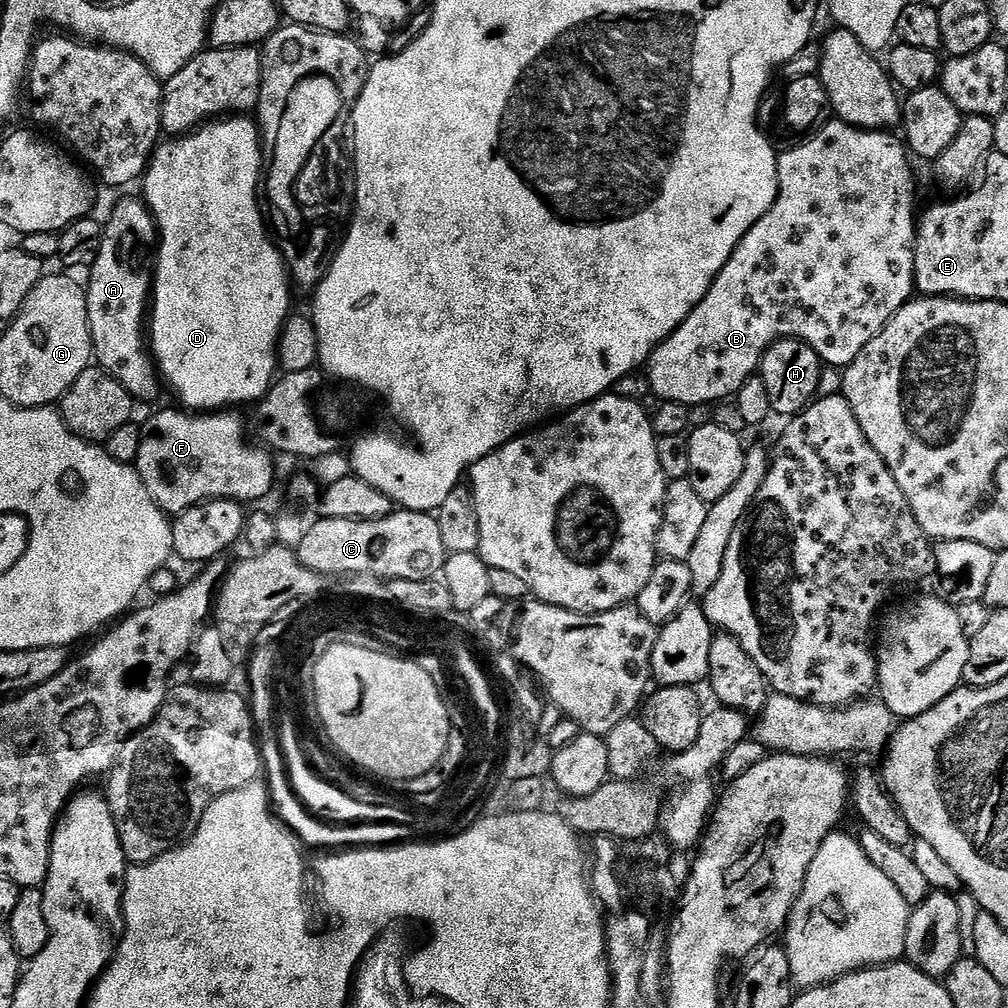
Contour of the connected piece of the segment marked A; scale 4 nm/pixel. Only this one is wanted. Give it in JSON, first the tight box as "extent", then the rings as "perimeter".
{"extent":[87,199,162,401],"perimeter":[[[143,199],[120,200],[103,221],[97,260],[87,273],[88,325],[94,360],[131,394],[133,401],[156,400],[162,381],[146,343],[146,313],[150,308],[150,252],[158,244],[156,222]]]}

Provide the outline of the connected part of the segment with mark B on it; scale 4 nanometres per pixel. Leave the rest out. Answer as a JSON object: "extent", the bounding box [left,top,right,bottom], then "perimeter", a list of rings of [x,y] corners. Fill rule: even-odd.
{"extent":[646,119,918,406],"perimeter":[[[833,119],[814,138],[810,138],[804,144],[789,147],[788,152],[781,151],[776,161],[778,170],[778,182],[780,193],[776,196],[774,206],[761,218],[738,242],[734,254],[722,266],[722,270],[716,275],[716,280],[710,286],[706,298],[694,306],[694,310],[652,352],[646,365],[646,371],[650,378],[652,393],[658,395],[664,401],[678,402],[689,406],[695,404],[715,405],[717,402],[727,401],[735,397],[736,391],[748,381],[751,376],[757,375],[760,359],[764,357],[764,351],[775,344],[777,340],[800,340],[810,345],[820,355],[825,365],[833,364],[837,370],[843,370],[862,354],[866,342],[873,340],[879,332],[890,322],[894,313],[909,300],[913,299],[916,287],[916,225],[918,223],[918,208],[916,212],[916,180],[912,177],[912,168],[908,165],[910,153],[905,141],[899,135],[888,130],[869,130],[867,128],[855,128],[852,124],[845,124],[843,120]]]}

